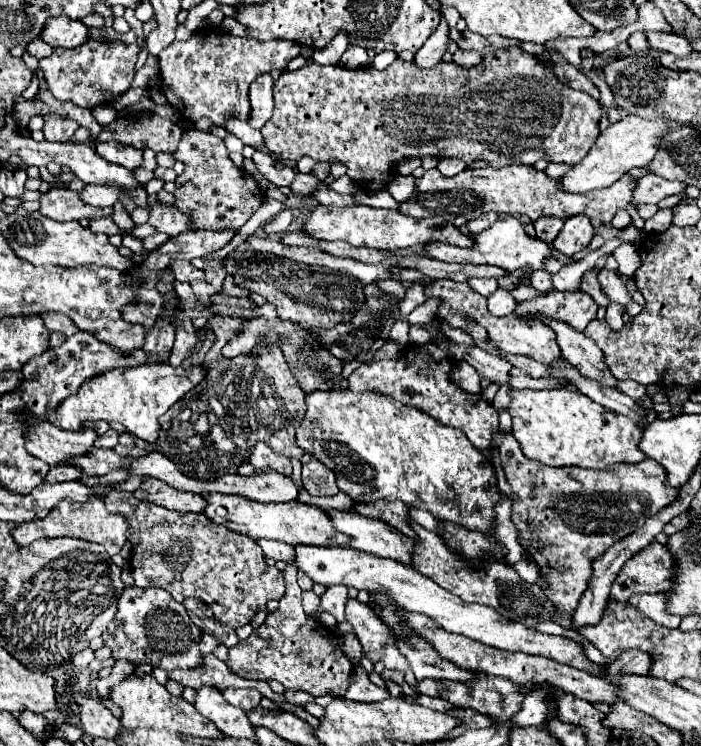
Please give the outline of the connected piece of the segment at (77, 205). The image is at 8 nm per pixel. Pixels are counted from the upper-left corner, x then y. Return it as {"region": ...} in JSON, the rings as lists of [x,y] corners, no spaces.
{"region":[[[50,188],[48,192],[40,194],[40,212],[52,220],[66,222],[66,220],[82,220],[82,218],[98,218],[110,216],[112,208],[94,208],[88,206],[78,192],[68,188]]]}

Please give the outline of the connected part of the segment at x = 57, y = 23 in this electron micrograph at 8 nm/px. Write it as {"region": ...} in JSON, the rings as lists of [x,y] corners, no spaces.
{"region":[[[50,18],[50,26],[42,32],[42,40],[52,48],[78,48],[88,40],[88,28],[82,22],[70,22],[70,18]]]}

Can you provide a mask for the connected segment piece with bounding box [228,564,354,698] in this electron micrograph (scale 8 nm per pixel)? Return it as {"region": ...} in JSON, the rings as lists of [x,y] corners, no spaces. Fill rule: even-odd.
{"region":[[[290,564],[286,566],[286,570],[284,570],[286,594],[282,596],[278,610],[272,612],[272,614],[268,614],[268,618],[266,618],[268,624],[256,628],[248,640],[242,640],[234,648],[230,648],[230,662],[228,662],[228,666],[230,666],[232,672],[240,674],[242,678],[252,678],[252,680],[278,680],[288,690],[302,690],[302,692],[308,692],[308,694],[314,694],[314,696],[324,696],[324,694],[332,692],[334,696],[342,698],[344,692],[348,690],[348,684],[350,684],[350,676],[352,676],[354,666],[352,666],[350,660],[346,660],[346,656],[342,654],[340,648],[334,648],[336,646],[336,638],[330,638],[330,636],[322,634],[322,628],[320,626],[316,626],[316,634],[312,634],[314,632],[312,622],[296,620],[296,618],[310,618],[302,610],[302,602],[300,602],[302,590],[296,584],[296,572],[298,570],[294,570],[294,566],[290,566]],[[330,650],[338,650],[338,666],[334,666],[334,668],[330,668],[330,664],[334,664],[334,662],[328,662],[326,660],[326,656],[330,656]]]}

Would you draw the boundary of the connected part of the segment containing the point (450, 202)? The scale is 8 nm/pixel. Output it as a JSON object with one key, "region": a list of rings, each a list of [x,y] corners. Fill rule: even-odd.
{"region":[[[510,164],[506,168],[500,168],[500,170],[494,170],[490,166],[486,168],[480,168],[480,170],[462,170],[460,174],[452,176],[452,178],[446,178],[442,176],[436,168],[434,170],[428,170],[424,172],[422,178],[416,180],[416,186],[418,186],[418,192],[416,196],[412,196],[408,202],[402,202],[402,214],[410,214],[414,218],[430,218],[430,216],[442,216],[446,218],[448,222],[454,222],[454,226],[464,226],[466,222],[470,222],[472,218],[478,218],[486,212],[496,212],[496,214],[508,214],[508,216],[518,216],[518,214],[524,214],[528,216],[530,220],[538,220],[540,216],[558,216],[558,218],[570,218],[570,216],[576,216],[576,214],[586,214],[590,220],[598,220],[602,224],[610,224],[610,220],[614,218],[616,210],[626,210],[632,218],[634,218],[634,224],[640,220],[636,210],[634,210],[634,204],[632,204],[632,194],[634,194],[634,186],[636,186],[636,178],[632,178],[630,174],[624,174],[618,182],[614,182],[612,186],[608,188],[602,188],[602,190],[590,190],[590,192],[584,192],[584,194],[572,194],[572,192],[564,192],[562,186],[560,186],[560,178],[552,178],[548,176],[544,170],[536,170],[534,166],[530,164]]]}

